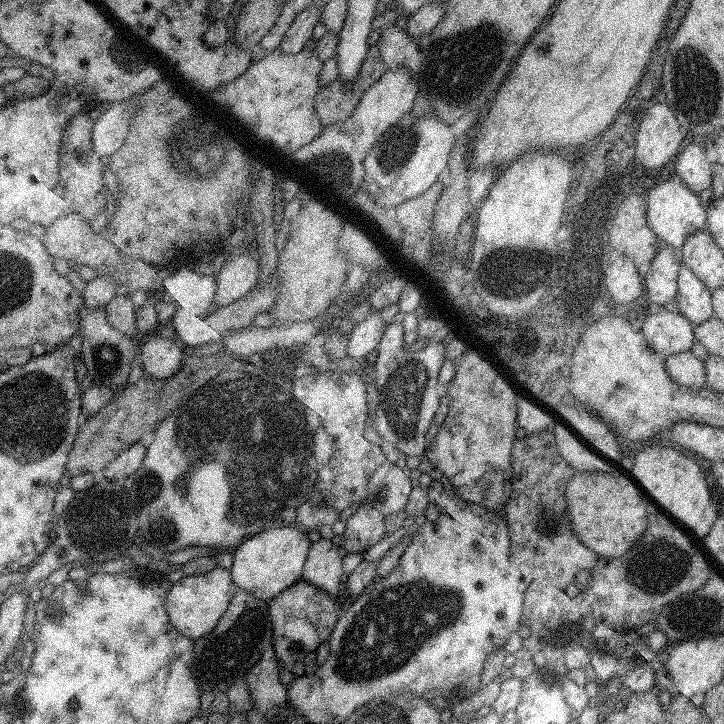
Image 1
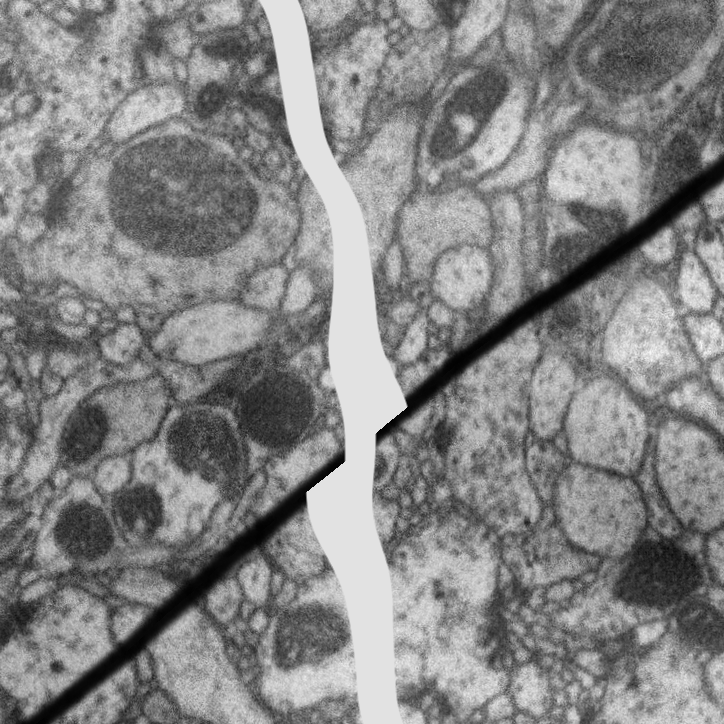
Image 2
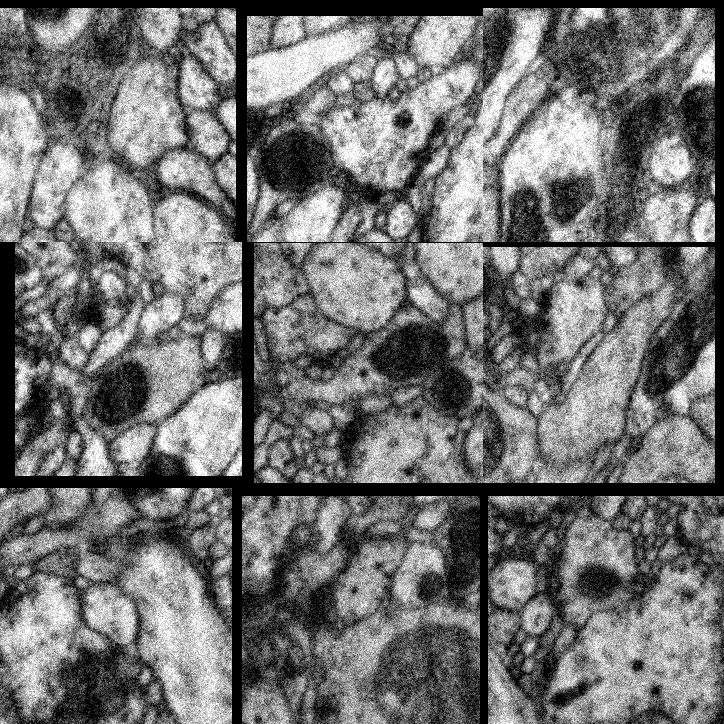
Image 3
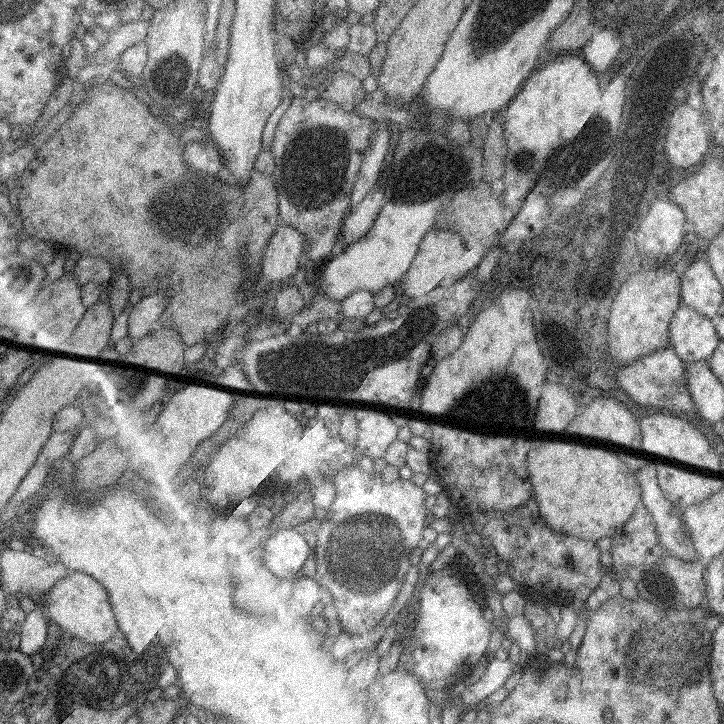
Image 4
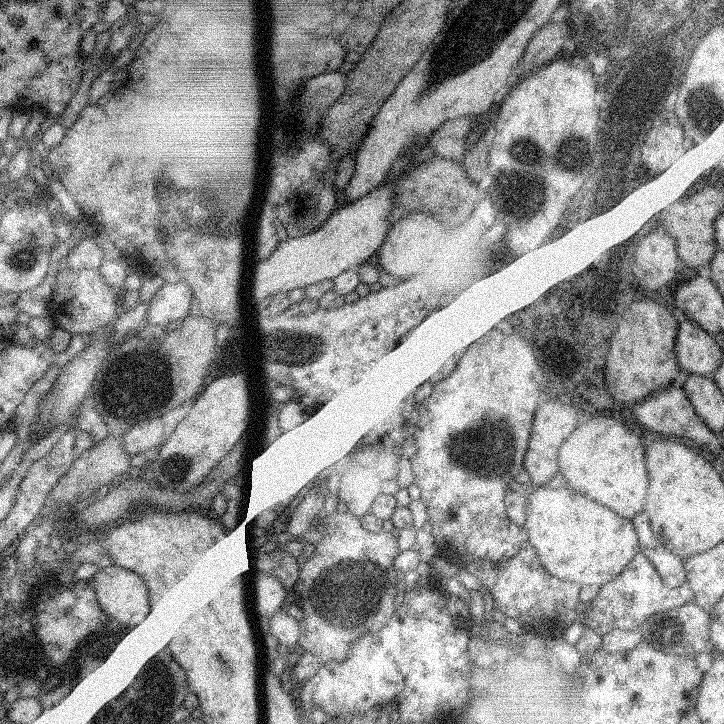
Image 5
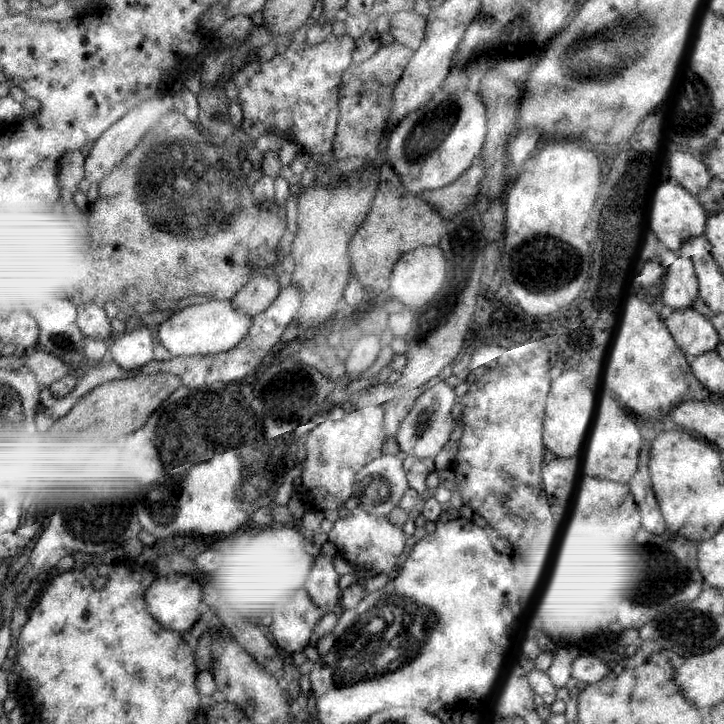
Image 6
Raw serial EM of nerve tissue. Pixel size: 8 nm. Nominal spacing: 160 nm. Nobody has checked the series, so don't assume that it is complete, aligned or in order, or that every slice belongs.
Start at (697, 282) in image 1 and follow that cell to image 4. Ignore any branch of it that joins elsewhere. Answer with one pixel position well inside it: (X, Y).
(701, 290)

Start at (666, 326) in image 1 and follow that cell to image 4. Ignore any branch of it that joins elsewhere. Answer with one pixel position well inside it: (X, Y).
(709, 395)

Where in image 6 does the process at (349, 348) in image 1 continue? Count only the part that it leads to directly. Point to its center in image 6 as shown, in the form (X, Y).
(364, 352)

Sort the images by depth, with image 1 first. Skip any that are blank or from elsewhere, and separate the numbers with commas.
1, 6, 2, 3, 5, 4

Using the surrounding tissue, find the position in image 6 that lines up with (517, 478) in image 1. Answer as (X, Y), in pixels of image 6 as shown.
(552, 501)

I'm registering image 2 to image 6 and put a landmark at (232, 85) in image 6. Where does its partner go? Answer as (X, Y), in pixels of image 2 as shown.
(228, 88)

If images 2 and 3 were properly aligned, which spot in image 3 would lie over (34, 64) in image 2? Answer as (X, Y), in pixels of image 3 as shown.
(299, 551)

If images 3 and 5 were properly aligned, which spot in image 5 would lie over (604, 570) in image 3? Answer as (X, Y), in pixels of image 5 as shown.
(351, 573)

